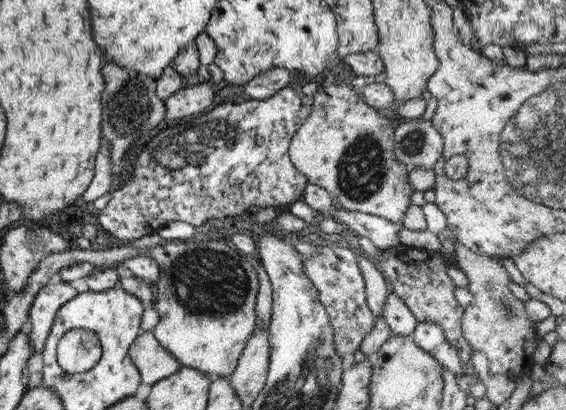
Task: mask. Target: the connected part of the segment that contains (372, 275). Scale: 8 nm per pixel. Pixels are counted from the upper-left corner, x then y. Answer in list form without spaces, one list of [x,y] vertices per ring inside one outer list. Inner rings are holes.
[[[357,255],[357,264],[361,277],[364,281],[364,295],[367,306],[370,308],[373,316],[381,315],[381,307],[389,290],[389,285],[386,283],[379,269],[375,269],[372,262],[365,259],[363,255]]]

